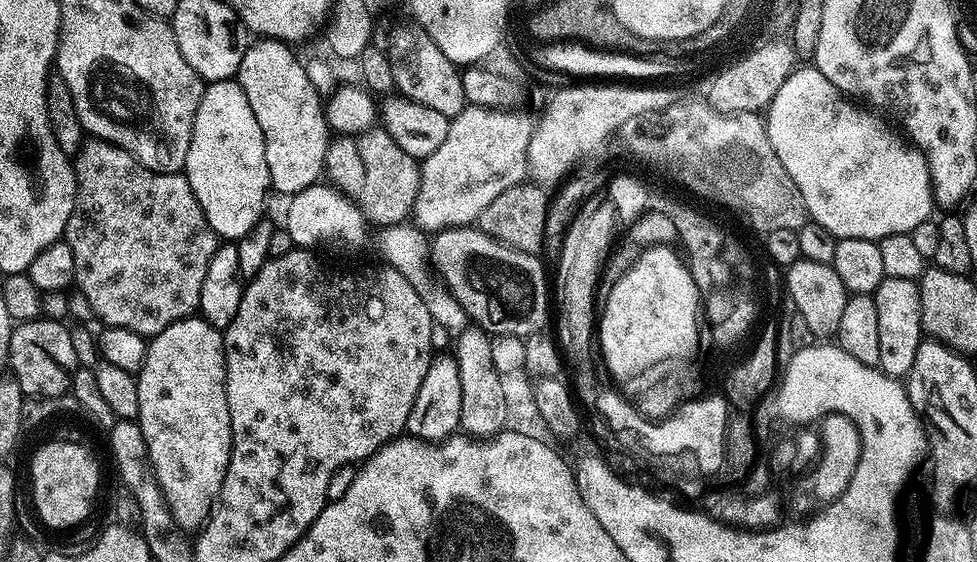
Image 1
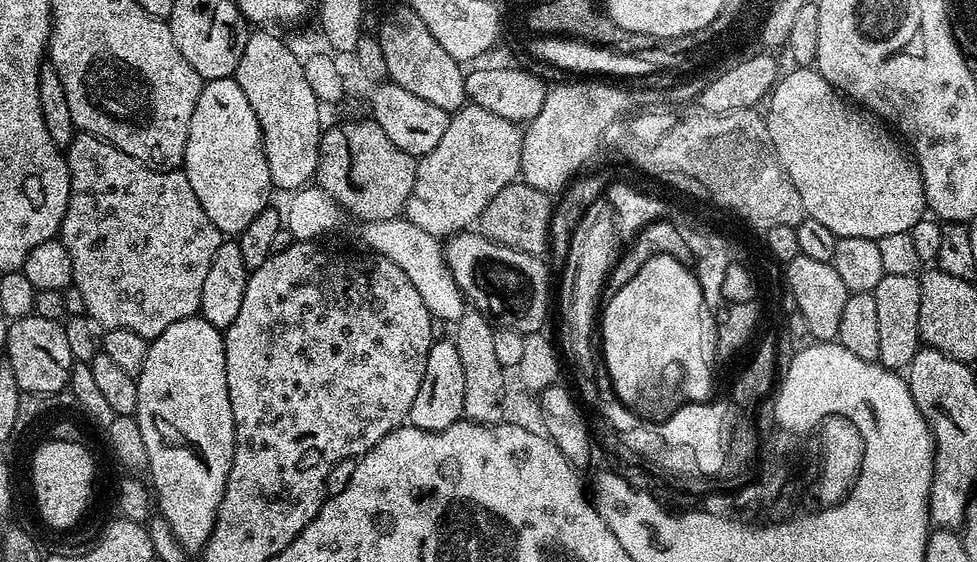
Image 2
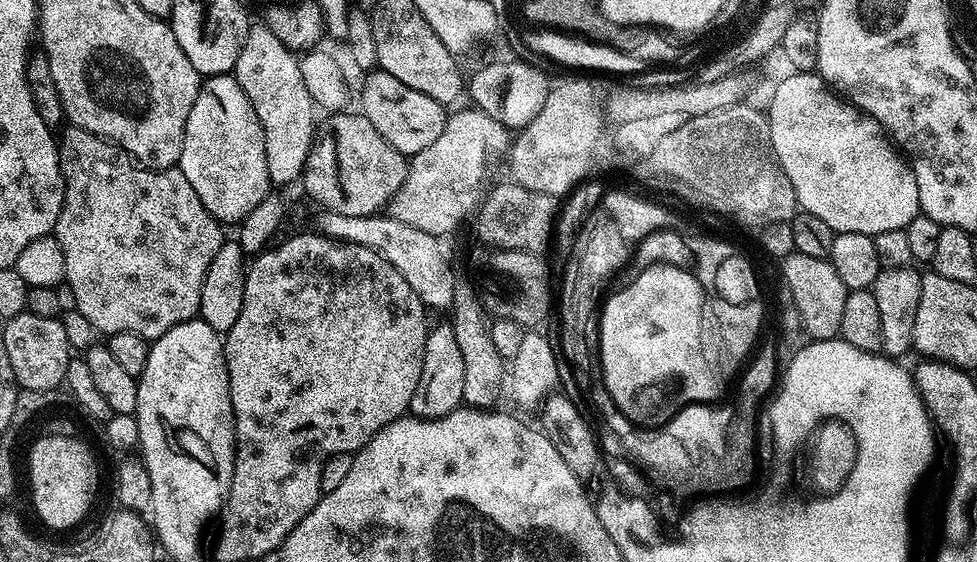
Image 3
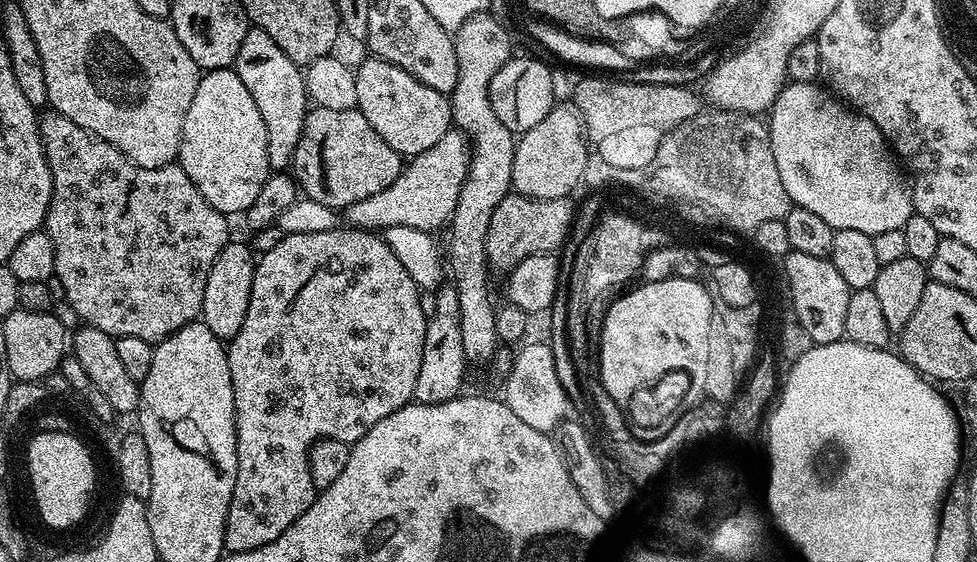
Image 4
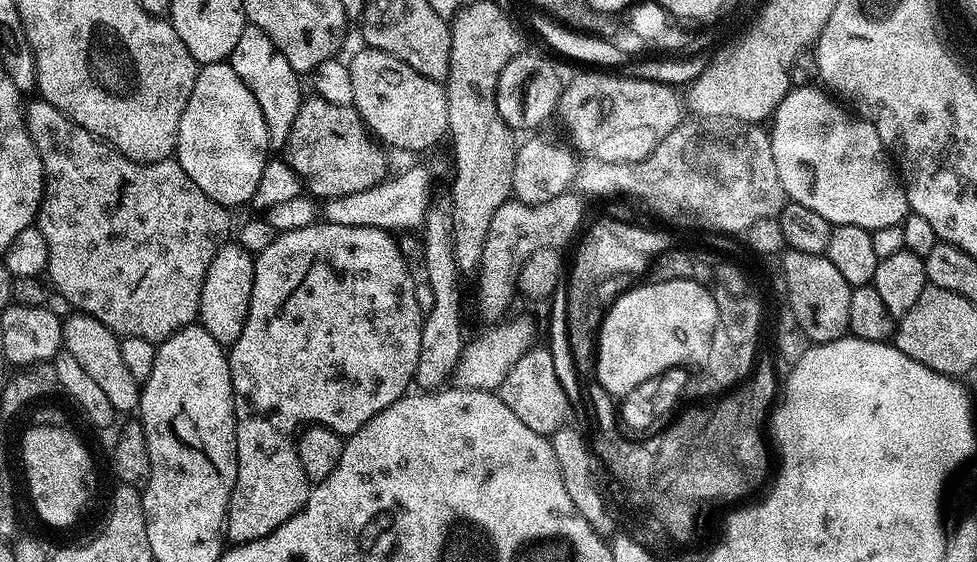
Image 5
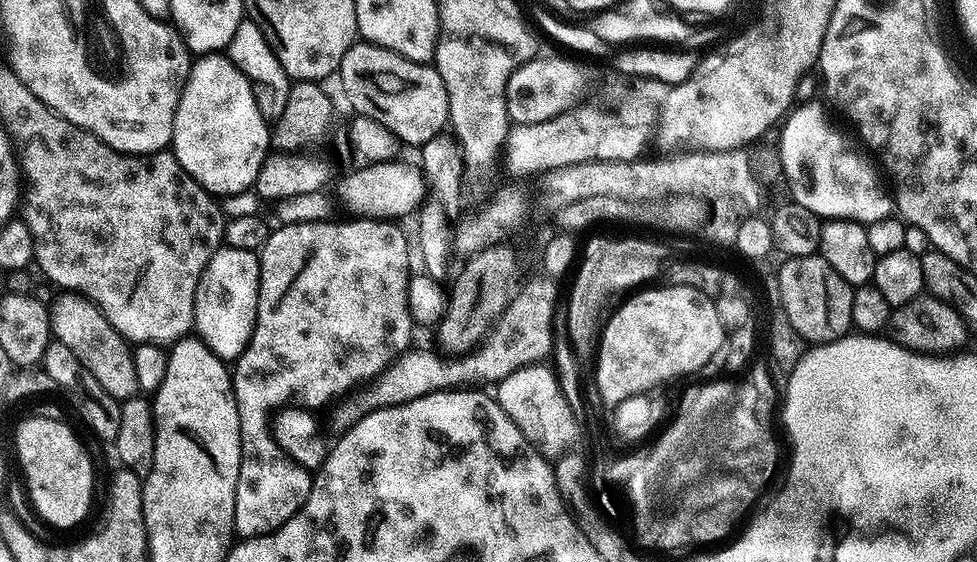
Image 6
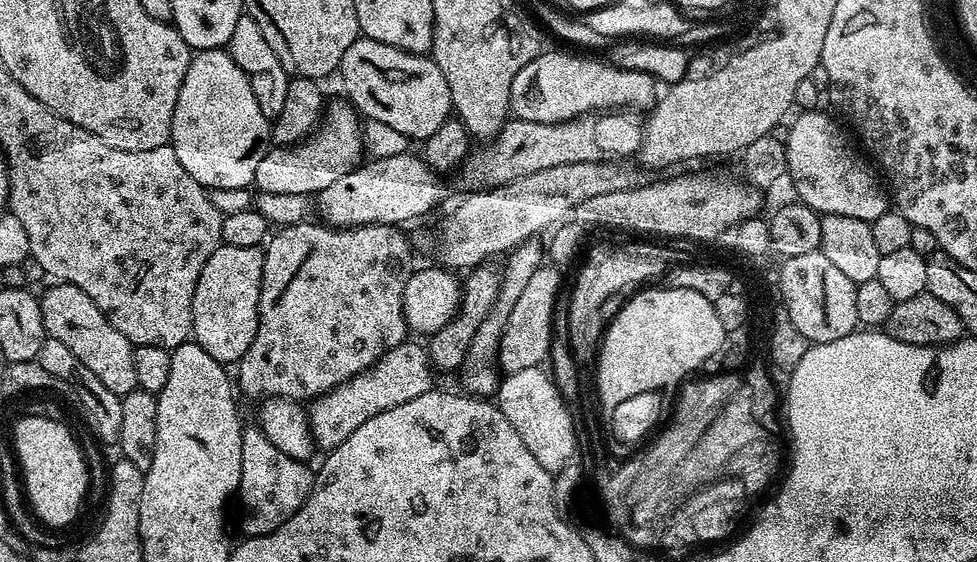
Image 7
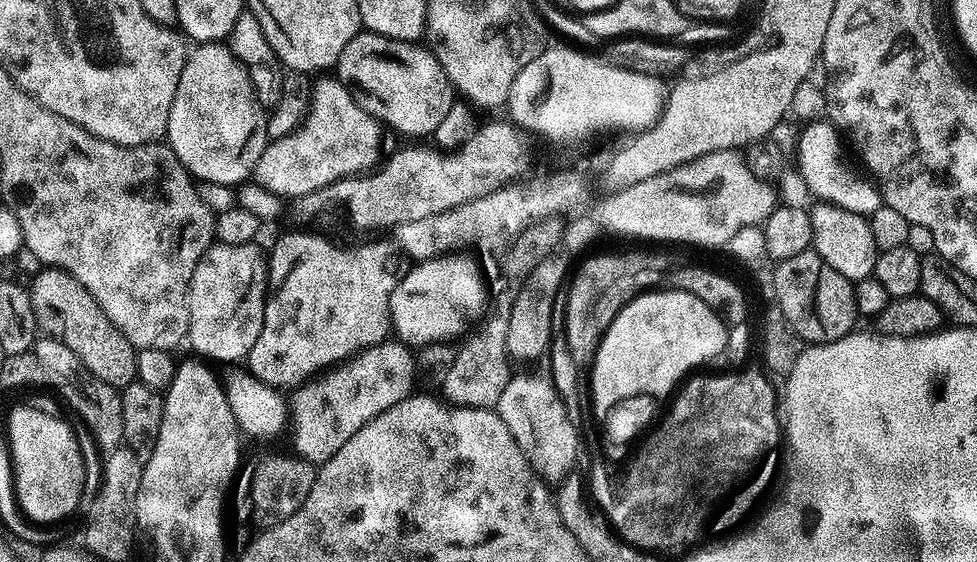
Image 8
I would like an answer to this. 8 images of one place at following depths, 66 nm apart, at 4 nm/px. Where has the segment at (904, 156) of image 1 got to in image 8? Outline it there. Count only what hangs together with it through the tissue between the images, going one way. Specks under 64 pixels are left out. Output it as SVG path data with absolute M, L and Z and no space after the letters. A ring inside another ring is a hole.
M805 123L799 129L799 140L794 157L796 162L800 162L799 177L805 180L811 195L817 201L837 204L867 218L874 210L880 208L882 203L880 189L871 179L865 178L859 171L856 173L846 161L840 160L840 144L842 145L842 137L831 123Z

